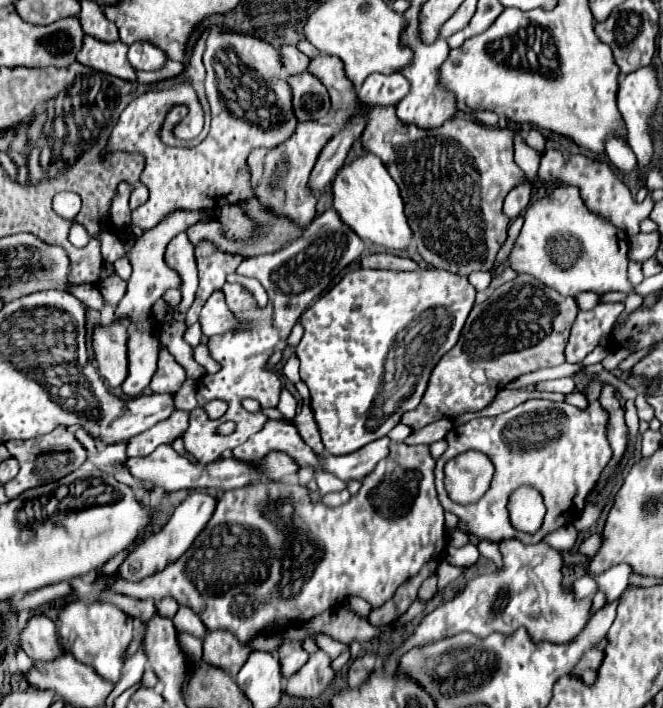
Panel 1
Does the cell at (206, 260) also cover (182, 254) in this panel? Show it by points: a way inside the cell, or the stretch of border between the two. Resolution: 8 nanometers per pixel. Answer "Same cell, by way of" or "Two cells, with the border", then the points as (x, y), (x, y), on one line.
Two cells, with the border (186, 322), (186, 314), (192, 307), (198, 287), (198, 269), (194, 256), (194, 244)

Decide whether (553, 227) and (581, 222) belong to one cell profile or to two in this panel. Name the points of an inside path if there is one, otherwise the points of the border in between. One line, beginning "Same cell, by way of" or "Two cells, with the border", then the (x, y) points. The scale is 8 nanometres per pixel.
Same cell, by way of (567, 226)

